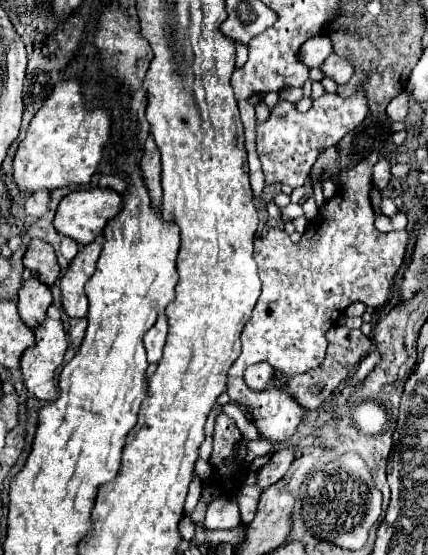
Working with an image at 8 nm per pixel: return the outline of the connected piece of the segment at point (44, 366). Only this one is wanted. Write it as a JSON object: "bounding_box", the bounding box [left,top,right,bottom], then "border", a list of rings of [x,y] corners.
{"bounding_box":[21,319,67,401],"border":[[[45,319],[35,327],[35,345],[25,349],[21,355],[21,375],[23,385],[31,395],[41,401],[57,399],[55,371],[63,363],[67,349],[67,335],[61,321]]]}

